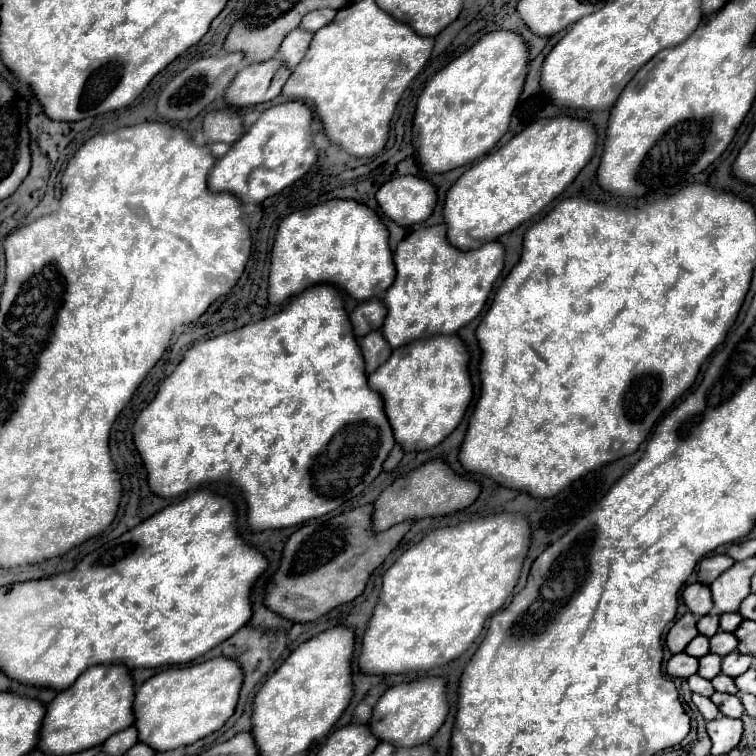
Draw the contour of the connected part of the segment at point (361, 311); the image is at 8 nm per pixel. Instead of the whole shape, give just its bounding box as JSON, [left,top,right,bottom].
[350,298,386,338]

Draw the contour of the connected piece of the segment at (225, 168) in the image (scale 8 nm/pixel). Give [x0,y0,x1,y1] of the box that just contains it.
[208,100,318,204]

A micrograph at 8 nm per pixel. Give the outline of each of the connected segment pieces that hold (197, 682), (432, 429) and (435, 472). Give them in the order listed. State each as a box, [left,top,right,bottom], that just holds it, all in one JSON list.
[[134,658,242,752],[368,336,472,452],[372,458,480,532]]

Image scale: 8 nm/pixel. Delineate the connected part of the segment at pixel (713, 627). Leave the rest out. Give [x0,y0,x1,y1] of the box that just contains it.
[698,610,720,638]

